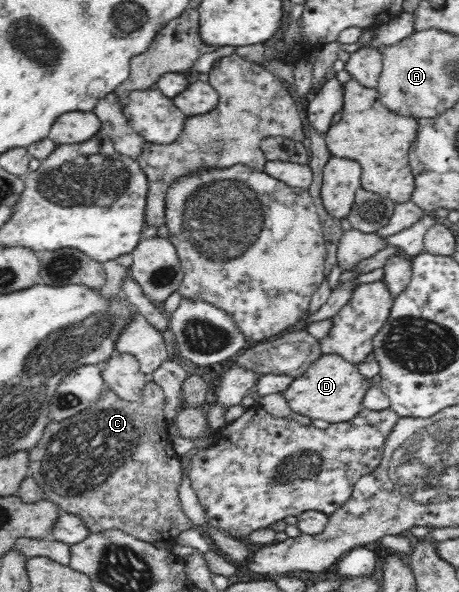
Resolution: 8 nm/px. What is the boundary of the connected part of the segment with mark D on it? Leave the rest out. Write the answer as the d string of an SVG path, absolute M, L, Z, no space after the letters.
M329 354L320 355L300 378L293 379L286 390L278 393L283 395L293 412L308 416L313 421L338 423L352 420L363 409L362 398L368 388L370 381L360 374L357 364L338 354Z

